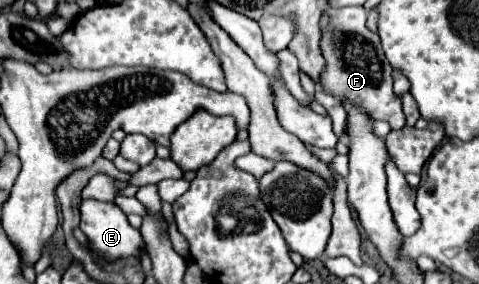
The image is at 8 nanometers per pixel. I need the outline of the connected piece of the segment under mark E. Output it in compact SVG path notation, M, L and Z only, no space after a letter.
M82 200L80 204L80 230L86 234L88 242L90 242L90 250L106 260L106 262L114 262L118 258L142 258L144 250L146 250L146 242L140 234L140 230L132 228L130 222L126 220L124 212L114 204L114 202L100 202L100 200Z

